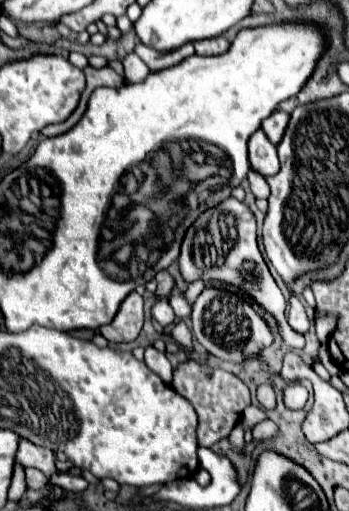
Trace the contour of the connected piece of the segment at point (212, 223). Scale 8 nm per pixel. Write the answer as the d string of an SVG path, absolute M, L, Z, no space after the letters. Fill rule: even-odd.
M230 196L224 202L220 202L218 206L200 214L200 218L188 228L188 232L182 240L182 254L180 254L178 262L180 262L180 272L186 282L194 282L198 278L204 282L220 280L220 282L236 284L238 288L242 288L266 312L270 312L276 318L282 340L288 348L292 348L292 350L304 348L304 336L296 334L284 318L286 300L284 300L280 288L276 286L264 258L260 256L260 250L256 244L256 220L244 202L238 202L236 198Z

